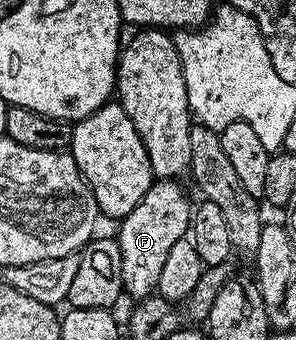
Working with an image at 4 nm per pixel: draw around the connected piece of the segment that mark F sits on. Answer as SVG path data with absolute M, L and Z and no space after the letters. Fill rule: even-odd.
M173 179L152 182L145 197L141 197L141 201L137 201L135 208L118 224L117 238L121 249L121 281L124 292L128 296L131 294L132 300L140 301L146 299L147 296L156 294L161 281L161 269L165 265L165 257L169 257L169 249L173 249L173 245L177 245L177 241L188 234L193 203L192 200L187 200L187 195L183 192L181 184L182 182Z

